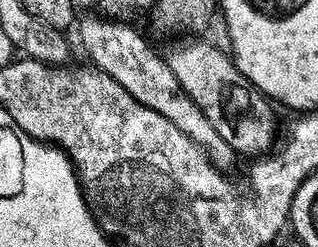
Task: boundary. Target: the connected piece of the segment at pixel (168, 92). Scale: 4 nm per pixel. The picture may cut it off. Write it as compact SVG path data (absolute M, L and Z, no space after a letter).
M81 16L78 21L80 45L88 52L88 57L92 60L89 62L100 72L110 75L114 83L126 87L126 91L130 91L130 95L134 95L138 103L150 107L150 111L158 111L158 115L170 119L170 123L174 123L178 131L190 135L190 139L194 139L194 143L204 149L213 165L225 167L224 165L230 164L232 160L237 160L236 150L230 147L230 143L226 143L226 139L222 139L222 135L218 135L218 131L214 131L210 119L202 115L198 103L194 103L194 99L190 99L190 95L182 91L182 83L174 79L174 71L170 71L167 60L152 50L151 43L123 20L95 16Z

